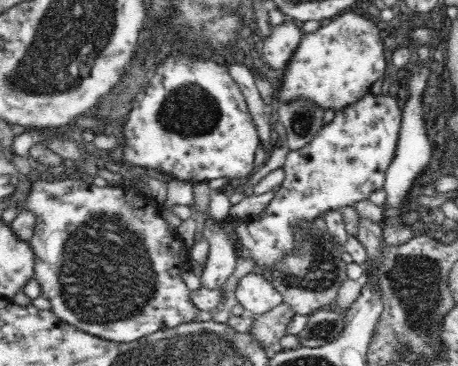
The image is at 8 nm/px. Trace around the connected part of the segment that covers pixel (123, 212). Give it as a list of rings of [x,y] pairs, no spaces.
[[[38,178],[33,183],[29,183],[26,189],[26,198],[18,208],[21,211],[29,211],[33,215],[35,224],[33,236],[27,244],[30,246],[34,254],[34,273],[33,278],[36,279],[42,291],[42,297],[50,302],[49,310],[65,322],[79,329],[82,333],[89,333],[94,337],[101,337],[106,341],[125,344],[132,341],[141,340],[142,337],[150,336],[152,333],[165,329],[172,329],[183,323],[194,321],[194,316],[198,315],[196,307],[192,306],[190,299],[190,290],[184,283],[182,275],[191,269],[192,257],[188,254],[187,245],[179,238],[176,231],[170,232],[166,228],[166,222],[160,217],[161,202],[159,195],[148,196],[133,188],[124,186],[105,186],[97,187],[94,184],[86,183],[79,179],[52,180]]]

